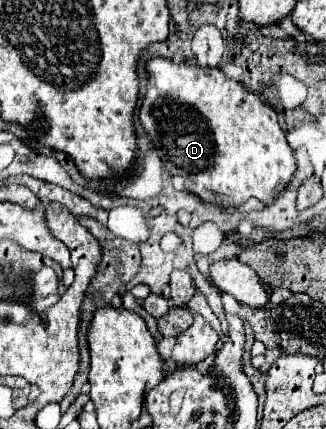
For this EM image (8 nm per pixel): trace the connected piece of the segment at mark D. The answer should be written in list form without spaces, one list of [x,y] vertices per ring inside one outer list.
[[[162,56],[150,58],[146,72],[148,86],[140,106],[140,122],[166,170],[172,176],[182,176],[186,190],[212,204],[238,208],[248,198],[270,204],[276,194],[288,186],[296,170],[294,152],[286,142],[286,132],[278,124],[278,114],[272,106],[264,104],[258,94],[246,90],[240,82],[230,80],[220,68],[202,68],[188,62],[174,64],[170,58]]]

